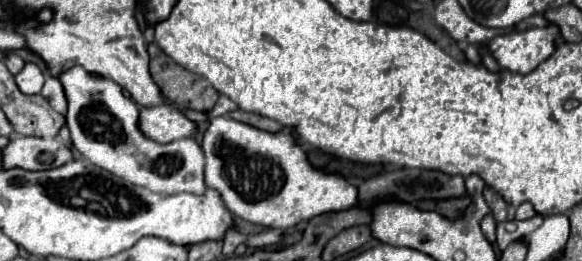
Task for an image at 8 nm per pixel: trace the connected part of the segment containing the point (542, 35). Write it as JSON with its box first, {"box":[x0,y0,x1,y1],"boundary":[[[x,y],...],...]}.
{"box":[487,25,559,73],"boundary":[[[555,25],[533,27],[533,29],[527,29],[527,31],[501,33],[501,35],[493,37],[487,43],[487,51],[497,59],[497,63],[503,69],[509,69],[509,71],[515,71],[515,73],[531,73],[539,63],[543,63],[555,51],[557,39],[559,39],[559,29]]]}

